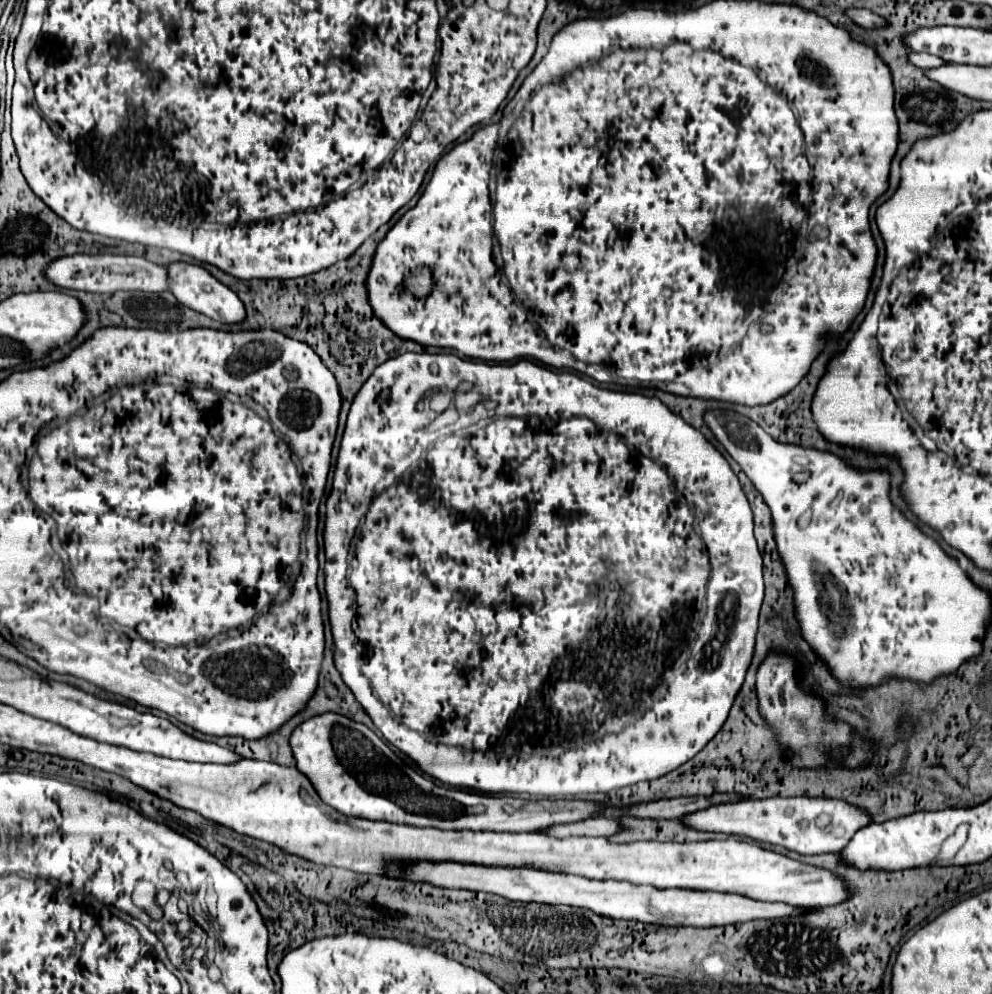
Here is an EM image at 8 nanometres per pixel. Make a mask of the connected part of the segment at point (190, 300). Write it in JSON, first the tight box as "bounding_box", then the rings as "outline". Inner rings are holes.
{"bounding_box":[163,261,245,323],"outline":[[[173,261],[163,267],[167,271],[169,291],[177,297],[179,303],[185,303],[185,307],[191,307],[219,323],[237,323],[245,317],[245,307],[243,307],[241,299],[229,287],[225,287],[221,281],[217,281],[205,267],[191,265],[185,261]]]}

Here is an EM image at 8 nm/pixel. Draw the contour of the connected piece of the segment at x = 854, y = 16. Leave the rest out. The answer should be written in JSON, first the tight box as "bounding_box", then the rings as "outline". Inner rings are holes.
{"bounding_box":[845,9,883,29],"outline":[[[847,9],[845,15],[853,23],[857,23],[857,25],[861,25],[865,29],[873,29],[877,25],[883,25],[883,19],[879,15],[875,15],[875,13],[871,13],[871,11],[867,11],[867,9]]]}

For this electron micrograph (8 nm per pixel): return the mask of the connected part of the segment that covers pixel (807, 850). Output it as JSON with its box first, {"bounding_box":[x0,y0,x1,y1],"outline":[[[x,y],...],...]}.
{"bounding_box":[681,797,869,855],"outline":[[[773,797],[773,799],[745,799],[739,803],[723,803],[707,809],[699,809],[681,817],[685,827],[697,831],[725,833],[725,835],[745,835],[755,841],[765,841],[771,845],[785,847],[789,851],[797,851],[801,855],[815,853],[839,853],[841,847],[859,831],[869,825],[869,815],[865,811],[841,803],[839,799],[823,799],[823,797]]]}

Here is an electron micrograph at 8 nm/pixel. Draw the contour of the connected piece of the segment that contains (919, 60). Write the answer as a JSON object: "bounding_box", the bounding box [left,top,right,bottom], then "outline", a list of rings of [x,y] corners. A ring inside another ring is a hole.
{"bounding_box":[907,53,945,69],"outline":[[[909,53],[907,55],[909,63],[919,67],[919,69],[927,69],[927,67],[935,67],[935,65],[943,65],[945,61],[935,57],[935,55],[929,55],[929,53]]]}

